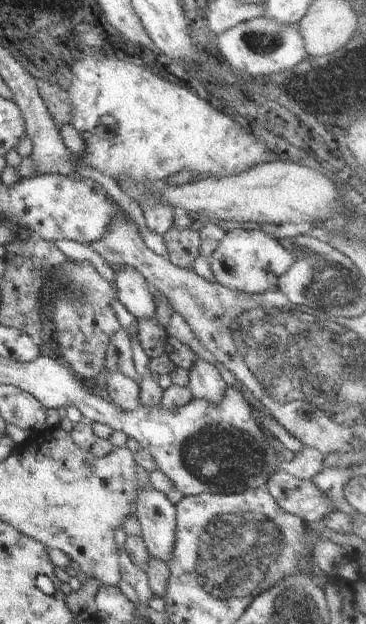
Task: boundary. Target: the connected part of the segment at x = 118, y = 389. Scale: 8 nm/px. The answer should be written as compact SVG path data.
M107 366L99 372L99 374L107 374L107 383L105 388L107 394L111 397L111 400L121 406L123 410L135 410L139 406L139 386L135 380L121 374L121 372L109 372Z

